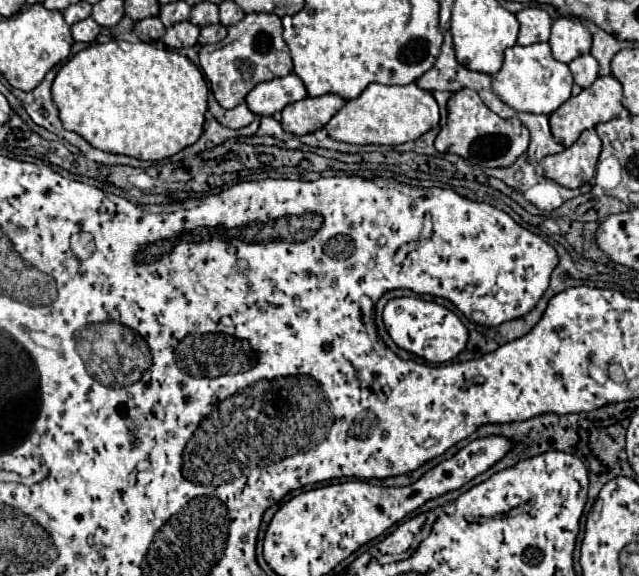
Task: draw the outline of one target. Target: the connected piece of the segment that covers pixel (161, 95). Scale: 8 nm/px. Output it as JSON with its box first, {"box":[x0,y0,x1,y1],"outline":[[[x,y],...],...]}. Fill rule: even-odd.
{"box":[51,39,209,161],"outline":[[[111,39],[109,43],[93,43],[73,55],[71,61],[59,69],[51,93],[59,109],[61,125],[67,131],[81,135],[89,145],[107,153],[161,161],[199,139],[203,133],[209,89],[201,71],[185,55],[151,43]]]}

